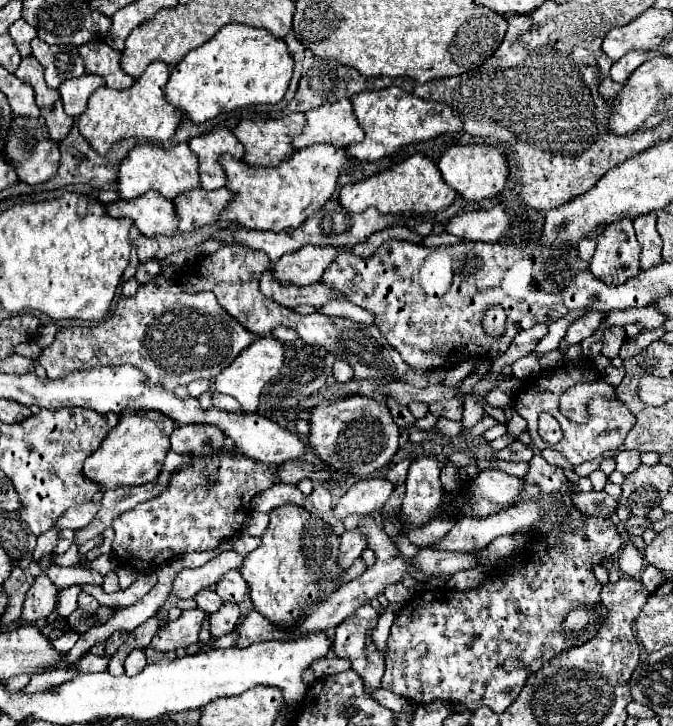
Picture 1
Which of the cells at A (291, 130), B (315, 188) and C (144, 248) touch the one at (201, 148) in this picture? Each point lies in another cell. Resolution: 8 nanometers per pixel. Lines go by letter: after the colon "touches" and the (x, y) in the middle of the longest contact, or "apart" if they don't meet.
A: touches (239, 142)
B: touches (223, 166)
C: apart

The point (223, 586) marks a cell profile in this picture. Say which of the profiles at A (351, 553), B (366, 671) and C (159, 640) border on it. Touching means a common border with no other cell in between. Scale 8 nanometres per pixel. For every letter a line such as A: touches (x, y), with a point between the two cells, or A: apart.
A: apart
B: apart
C: apart

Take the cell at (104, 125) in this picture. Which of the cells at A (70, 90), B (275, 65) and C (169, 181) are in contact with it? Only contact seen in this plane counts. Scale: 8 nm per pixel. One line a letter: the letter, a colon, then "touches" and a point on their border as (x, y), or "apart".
A: touches (87, 100)
B: touches (165, 97)
C: touches (152, 143)

